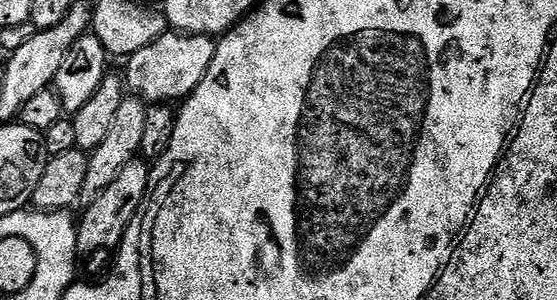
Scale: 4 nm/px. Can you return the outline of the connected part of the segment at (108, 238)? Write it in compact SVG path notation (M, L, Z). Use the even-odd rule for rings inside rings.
M134 159L127 163L123 171L119 171L111 187L88 202L85 214L80 214L77 222L77 255L80 268L84 272L86 269L93 276L90 278L100 278L110 268L111 258L121 248L121 240L125 237L131 219L135 219L135 215L141 210L141 204L145 202L150 168L150 162L144 159Z

